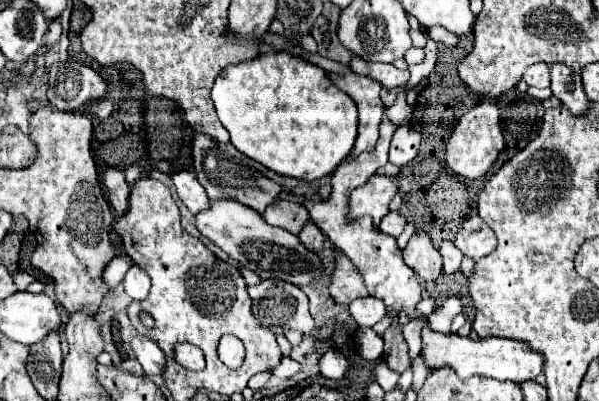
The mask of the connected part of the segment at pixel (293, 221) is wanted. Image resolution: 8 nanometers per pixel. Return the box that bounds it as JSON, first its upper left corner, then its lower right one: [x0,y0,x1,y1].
[263,200,309,234]

